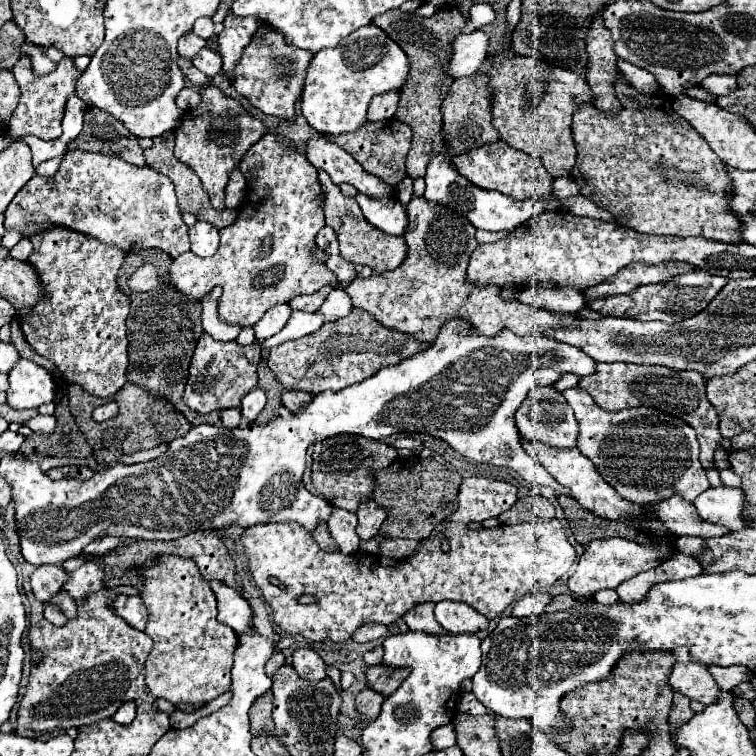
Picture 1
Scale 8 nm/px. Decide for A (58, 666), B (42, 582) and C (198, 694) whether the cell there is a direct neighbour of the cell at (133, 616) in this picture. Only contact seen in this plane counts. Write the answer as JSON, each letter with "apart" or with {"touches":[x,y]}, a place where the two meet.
{"A":{"touches":[120,615]},"B":"apart","C":{"touches":[145,608]}}

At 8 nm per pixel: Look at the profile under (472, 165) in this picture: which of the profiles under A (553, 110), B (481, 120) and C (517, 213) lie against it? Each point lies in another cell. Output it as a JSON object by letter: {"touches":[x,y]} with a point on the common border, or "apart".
{"A":{"touches":[530,155]},"B":{"touches":[475,148]},"C":{"touches":[499,191]}}

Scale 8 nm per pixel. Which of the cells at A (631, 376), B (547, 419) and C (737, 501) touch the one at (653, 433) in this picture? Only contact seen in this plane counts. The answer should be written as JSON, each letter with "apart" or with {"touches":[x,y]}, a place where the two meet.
{"A":{"touches":[656,409]},"B":{"touches":[574,416]},"C":{"touches":[700,494]}}

